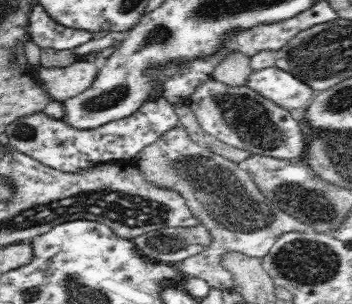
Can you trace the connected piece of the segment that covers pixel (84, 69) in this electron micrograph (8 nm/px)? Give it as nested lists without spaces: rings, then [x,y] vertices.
[[[78,60],[64,68],[46,68],[38,65],[35,68],[35,75],[43,82],[52,99],[65,101],[88,90],[100,67],[100,63],[92,60]]]

